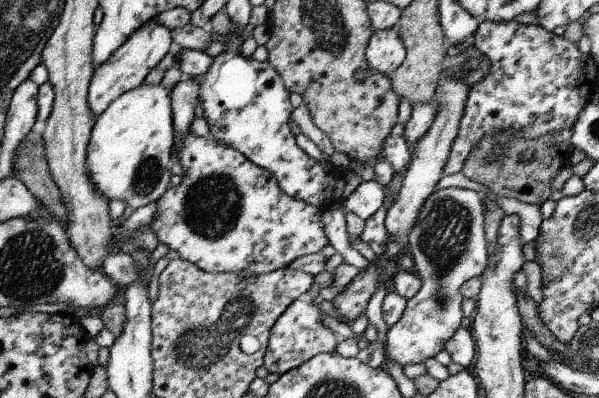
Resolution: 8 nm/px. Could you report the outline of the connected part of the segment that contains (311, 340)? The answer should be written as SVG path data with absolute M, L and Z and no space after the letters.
M296 299L272 326L263 364L269 373L274 372L282 376L288 370L298 368L300 364L317 354L336 351L336 346L342 338L320 323L320 316L324 313L320 312L312 301Z

